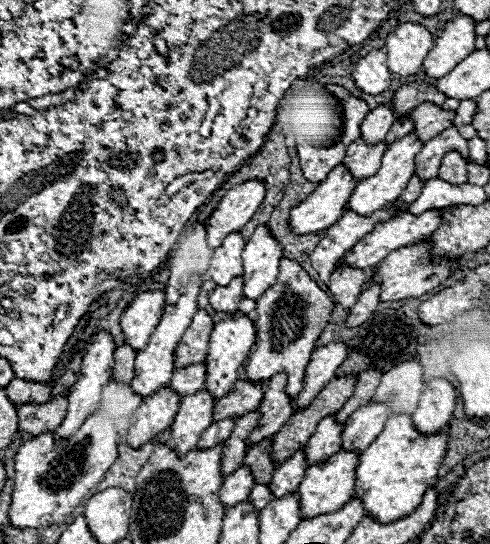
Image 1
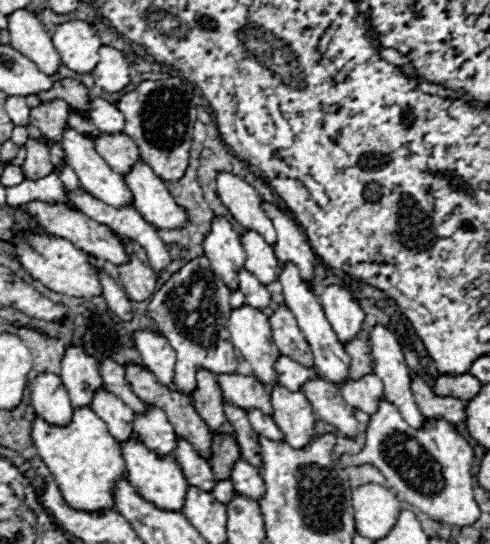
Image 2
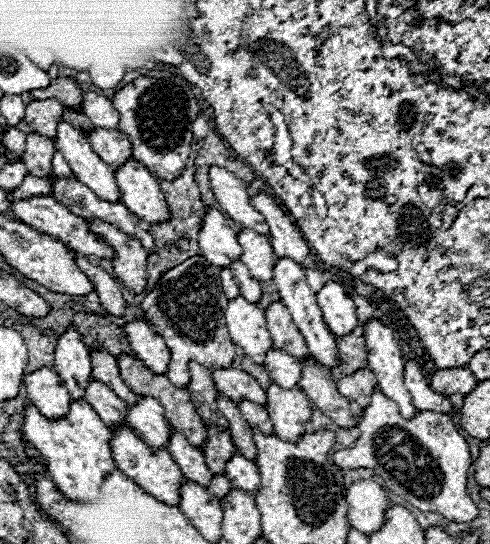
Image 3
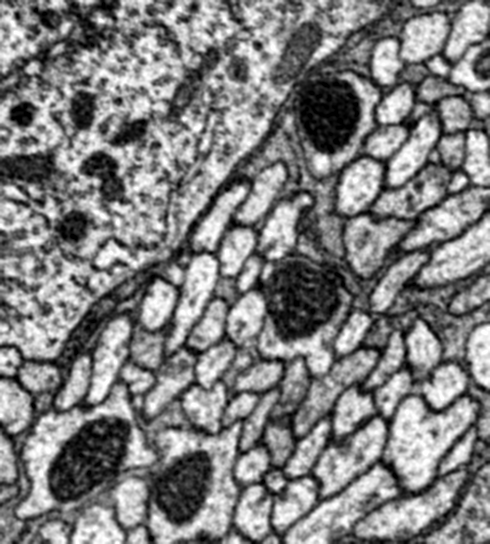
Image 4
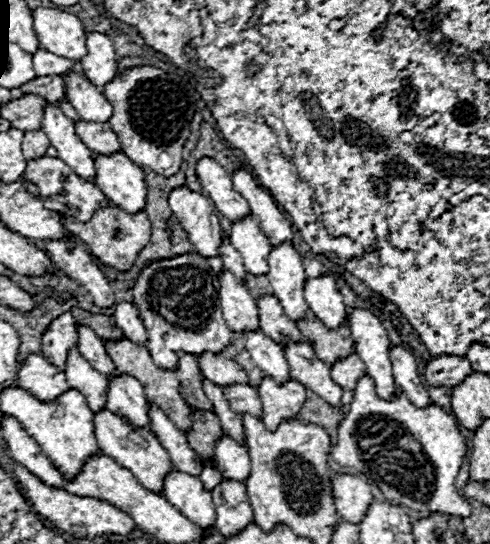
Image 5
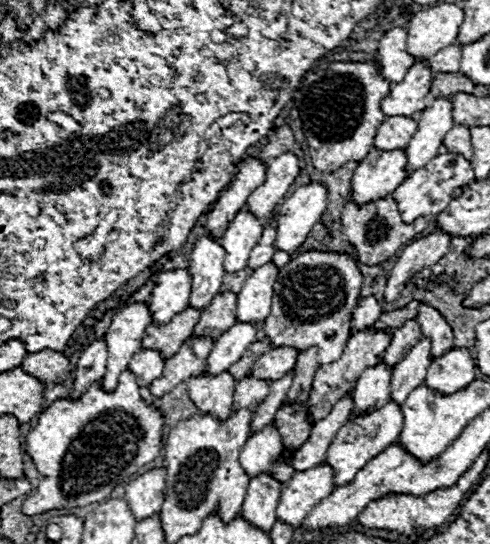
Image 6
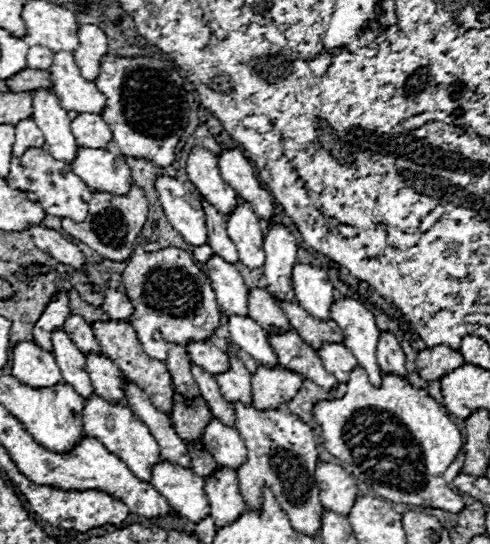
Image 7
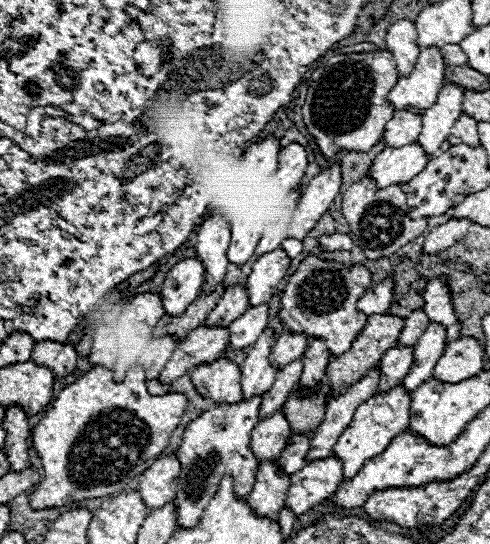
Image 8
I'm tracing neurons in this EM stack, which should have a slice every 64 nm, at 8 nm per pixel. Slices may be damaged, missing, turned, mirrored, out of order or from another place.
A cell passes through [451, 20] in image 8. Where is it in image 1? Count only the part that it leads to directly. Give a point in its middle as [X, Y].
[408, 45]

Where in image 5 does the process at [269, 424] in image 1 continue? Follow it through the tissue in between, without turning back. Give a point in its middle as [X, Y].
[190, 378]

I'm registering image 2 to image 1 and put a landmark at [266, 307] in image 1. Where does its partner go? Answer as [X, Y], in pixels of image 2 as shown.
[223, 307]

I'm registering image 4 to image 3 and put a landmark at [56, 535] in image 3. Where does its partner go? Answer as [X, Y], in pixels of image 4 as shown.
[433, 535]

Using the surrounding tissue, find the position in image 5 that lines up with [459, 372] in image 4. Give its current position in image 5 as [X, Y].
[30, 372]

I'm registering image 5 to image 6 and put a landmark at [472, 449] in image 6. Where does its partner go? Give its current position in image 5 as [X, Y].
[17, 449]

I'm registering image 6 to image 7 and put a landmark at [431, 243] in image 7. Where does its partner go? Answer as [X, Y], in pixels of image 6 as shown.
[58, 243]

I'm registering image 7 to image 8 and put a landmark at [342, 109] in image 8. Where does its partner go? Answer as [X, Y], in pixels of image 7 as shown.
[147, 109]

